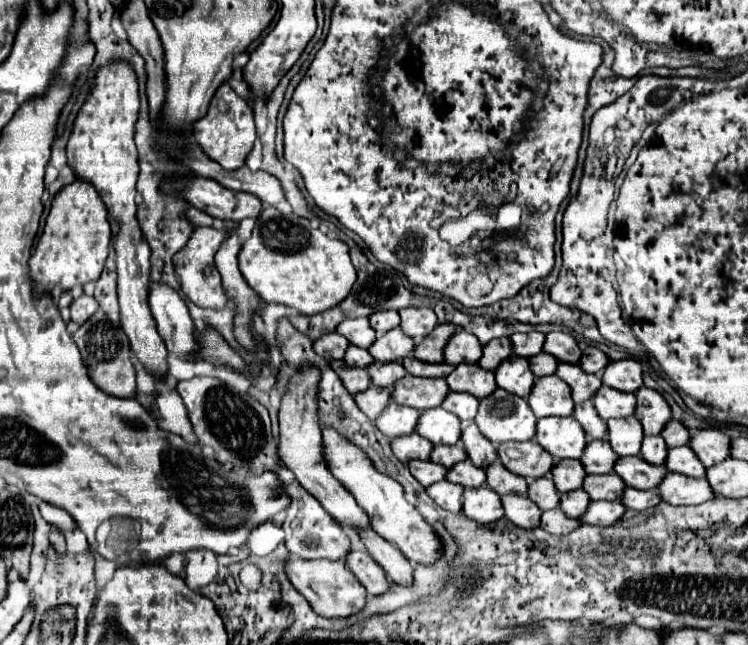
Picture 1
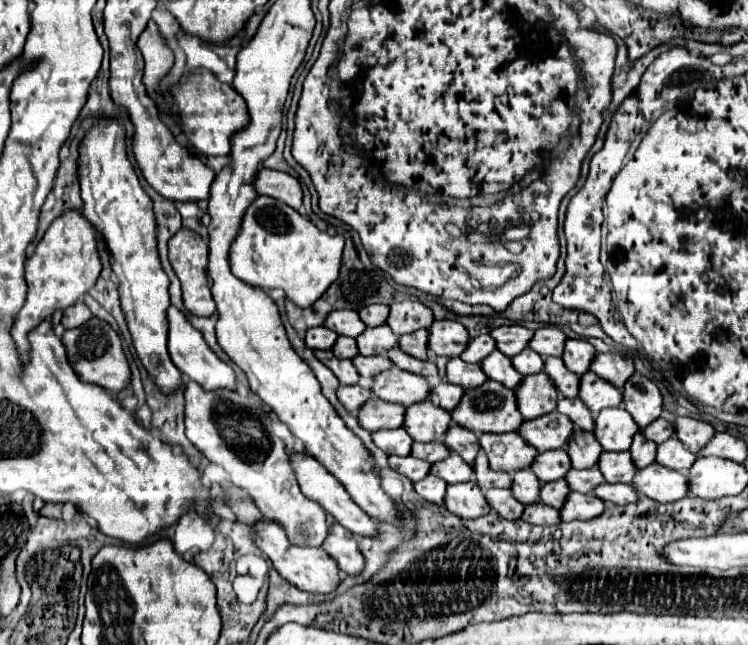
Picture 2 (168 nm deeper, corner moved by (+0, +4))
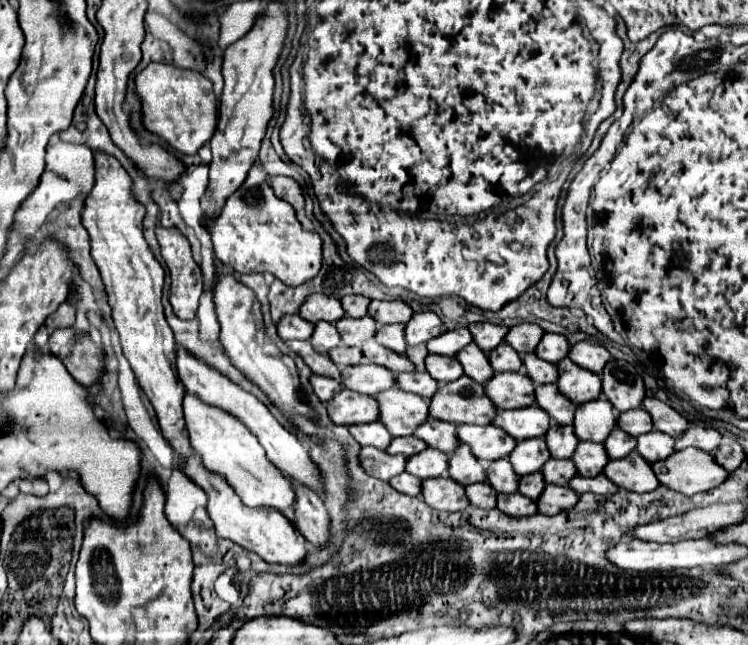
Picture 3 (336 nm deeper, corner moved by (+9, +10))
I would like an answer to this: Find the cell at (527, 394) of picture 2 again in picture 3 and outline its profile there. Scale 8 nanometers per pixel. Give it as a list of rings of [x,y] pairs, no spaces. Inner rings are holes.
[[[501,372],[485,384],[487,396],[495,402],[499,410],[515,410],[535,404],[533,388],[535,384],[529,380],[529,376],[521,372]]]

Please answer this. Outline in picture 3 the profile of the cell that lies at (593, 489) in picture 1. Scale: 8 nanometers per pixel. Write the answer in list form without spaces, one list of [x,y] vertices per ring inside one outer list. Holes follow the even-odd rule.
[[[551,458],[543,466],[541,472],[543,472],[547,484],[559,484],[559,486],[567,486],[569,480],[573,476],[577,476],[577,468],[575,468],[573,460],[555,460],[555,458]]]

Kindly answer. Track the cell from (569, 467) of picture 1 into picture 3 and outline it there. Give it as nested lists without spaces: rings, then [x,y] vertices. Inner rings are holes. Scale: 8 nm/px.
[[[545,438],[521,440],[509,456],[509,460],[519,476],[539,472],[545,466],[545,460],[549,460],[549,458],[551,456],[549,456],[549,448],[545,448]]]

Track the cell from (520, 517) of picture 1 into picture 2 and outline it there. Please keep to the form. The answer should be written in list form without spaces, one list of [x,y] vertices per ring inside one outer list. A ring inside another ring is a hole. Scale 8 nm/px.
[[[498,488],[486,490],[484,498],[490,504],[490,508],[496,510],[506,520],[518,520],[522,514],[522,504],[514,502],[514,496],[510,494],[510,490],[498,490]]]

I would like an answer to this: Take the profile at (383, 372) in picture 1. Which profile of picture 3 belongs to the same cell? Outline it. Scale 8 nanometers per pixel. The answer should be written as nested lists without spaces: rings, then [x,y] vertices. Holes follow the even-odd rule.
[[[337,346],[329,352],[329,356],[333,354],[333,362],[337,366],[349,366],[349,364],[359,364],[363,360],[363,352],[361,348],[347,348],[347,346]]]

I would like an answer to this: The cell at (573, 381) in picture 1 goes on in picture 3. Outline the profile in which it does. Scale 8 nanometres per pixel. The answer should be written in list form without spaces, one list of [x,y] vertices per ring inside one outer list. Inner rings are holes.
[[[525,354],[523,364],[527,368],[527,376],[535,382],[535,386],[557,382],[557,366],[541,360],[537,354]]]

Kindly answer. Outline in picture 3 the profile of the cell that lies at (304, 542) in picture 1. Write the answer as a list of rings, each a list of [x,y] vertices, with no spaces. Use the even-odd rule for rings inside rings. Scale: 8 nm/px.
[[[189,392],[183,400],[183,412],[189,442],[193,450],[203,458],[203,466],[225,476],[227,484],[241,496],[245,506],[277,508],[279,512],[293,510],[297,496],[291,480],[287,476],[281,476],[281,472],[267,460],[257,436],[245,430],[245,424],[241,424],[235,416],[229,416],[229,412],[221,412],[221,408],[213,408],[211,404],[197,400],[197,396]]]

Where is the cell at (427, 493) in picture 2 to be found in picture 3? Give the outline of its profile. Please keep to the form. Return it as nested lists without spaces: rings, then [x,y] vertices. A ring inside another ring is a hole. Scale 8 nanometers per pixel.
[[[409,472],[395,476],[393,480],[389,480],[389,484],[407,496],[419,496],[421,494],[421,480],[417,480],[417,476],[409,476]]]

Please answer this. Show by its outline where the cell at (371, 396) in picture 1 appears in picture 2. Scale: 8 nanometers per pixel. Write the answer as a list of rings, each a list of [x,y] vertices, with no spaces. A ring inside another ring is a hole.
[[[354,384],[354,386],[338,386],[336,396],[350,414],[356,414],[358,406],[362,406],[362,402],[366,402],[366,398],[370,398],[372,394],[370,388],[360,388],[358,384]]]

